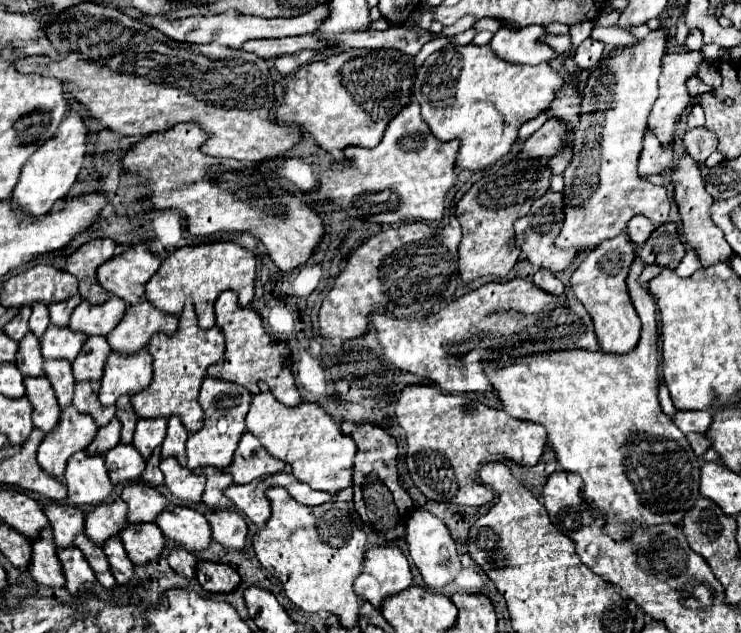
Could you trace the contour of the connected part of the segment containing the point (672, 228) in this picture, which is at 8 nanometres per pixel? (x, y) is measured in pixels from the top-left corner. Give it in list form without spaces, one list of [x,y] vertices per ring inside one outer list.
[[[668,221],[650,233],[646,243],[642,245],[638,257],[642,263],[654,263],[660,267],[676,269],[678,261],[686,253],[680,237],[678,237],[678,225],[674,221]]]

